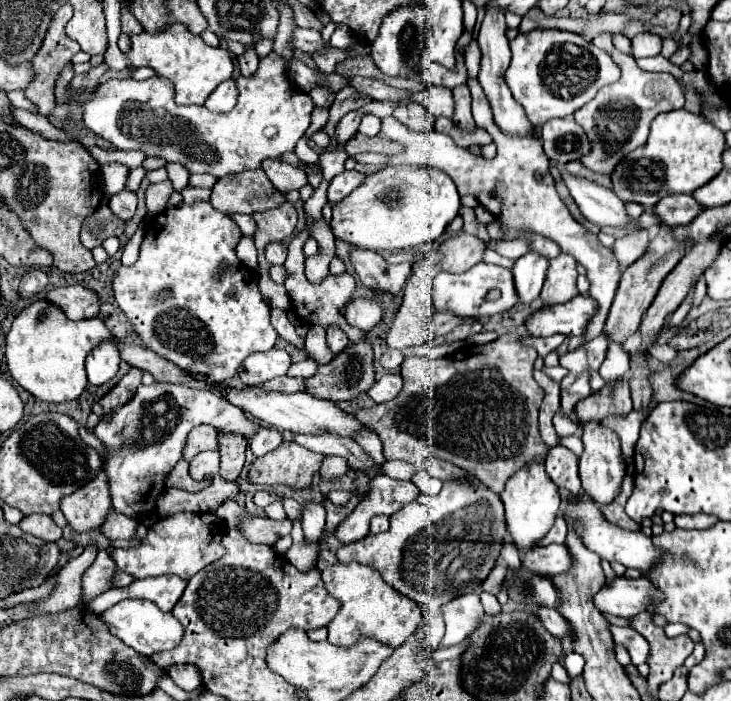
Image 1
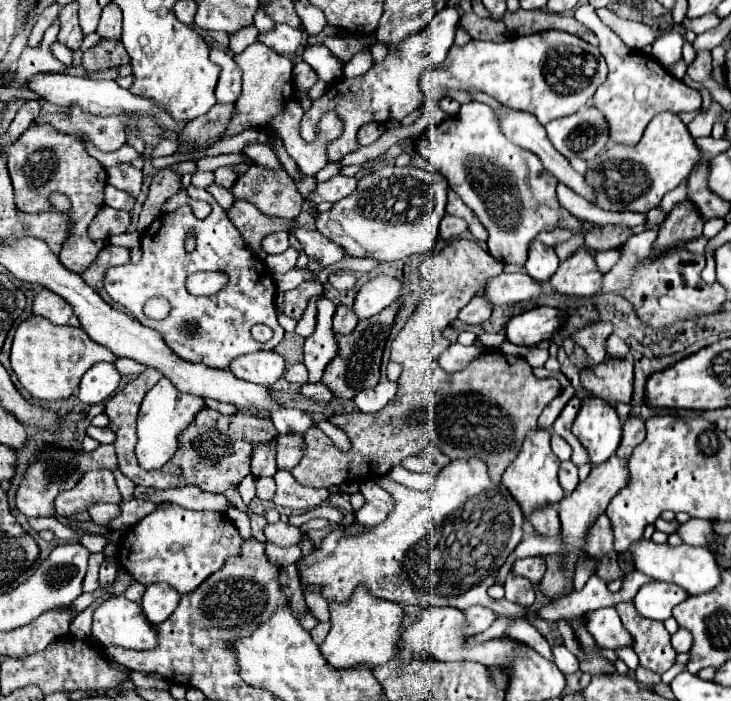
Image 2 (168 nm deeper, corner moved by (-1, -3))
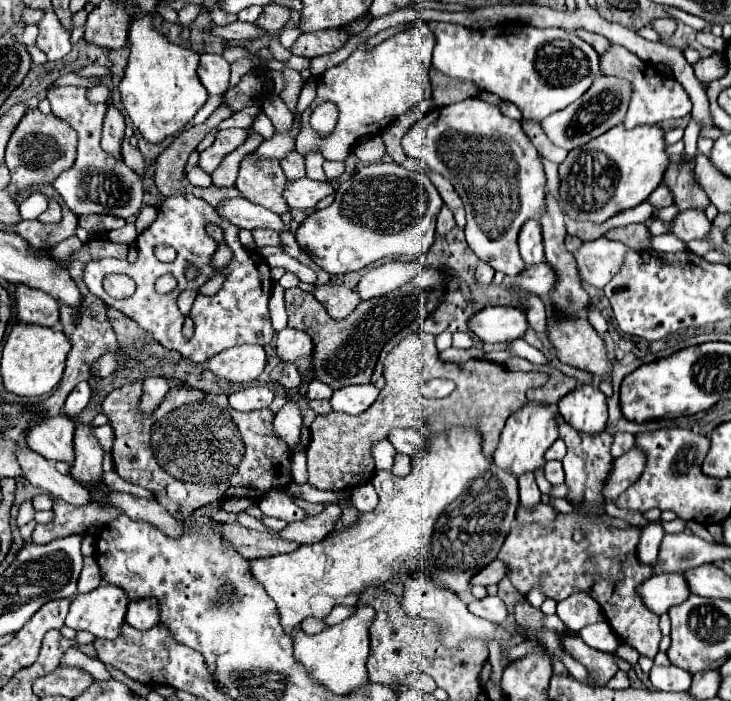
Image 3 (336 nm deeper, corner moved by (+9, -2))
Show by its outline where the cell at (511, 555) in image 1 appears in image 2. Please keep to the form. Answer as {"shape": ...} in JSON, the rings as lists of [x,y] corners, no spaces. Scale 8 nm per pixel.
{"shape":[[[511,573],[507,575],[505,581],[505,599],[513,601],[521,607],[531,607],[535,601],[535,591],[533,591],[533,583],[525,581],[523,577],[513,577]]]}

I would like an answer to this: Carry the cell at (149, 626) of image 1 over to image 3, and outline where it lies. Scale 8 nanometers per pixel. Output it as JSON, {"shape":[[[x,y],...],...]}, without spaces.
{"shape":[[[101,584],[89,594],[75,596],[65,624],[73,630],[87,630],[97,638],[115,640],[121,634],[128,604],[121,588]]]}

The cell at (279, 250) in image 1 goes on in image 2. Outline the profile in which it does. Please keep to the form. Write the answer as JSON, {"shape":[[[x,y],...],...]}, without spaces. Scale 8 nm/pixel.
{"shape":[[[277,231],[277,233],[269,233],[261,245],[263,245],[265,253],[277,255],[277,253],[283,253],[289,247],[287,239],[289,239],[287,231]]]}

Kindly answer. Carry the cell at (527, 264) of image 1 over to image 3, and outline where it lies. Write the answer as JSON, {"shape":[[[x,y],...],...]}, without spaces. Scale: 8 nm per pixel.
{"shape":[[[529,220],[523,224],[519,232],[519,250],[525,266],[541,264],[545,262],[543,256],[543,238],[541,238],[541,226],[535,220]]]}

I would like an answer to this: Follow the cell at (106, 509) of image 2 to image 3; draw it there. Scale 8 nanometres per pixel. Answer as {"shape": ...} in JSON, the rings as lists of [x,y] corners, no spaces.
{"shape":[[[17,446],[15,454],[23,476],[27,476],[31,484],[45,488],[55,498],[61,498],[73,506],[85,506],[91,502],[91,494],[81,484],[77,484],[69,474],[59,474],[55,466],[49,464],[49,460],[45,460],[31,448]]]}

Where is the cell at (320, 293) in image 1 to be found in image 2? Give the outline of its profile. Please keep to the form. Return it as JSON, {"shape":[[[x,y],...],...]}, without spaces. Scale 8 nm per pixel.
{"shape":[[[289,247],[289,249],[287,249],[285,253],[281,253],[281,255],[267,255],[267,257],[265,257],[265,263],[267,263],[267,267],[269,267],[273,273],[287,273],[289,269],[293,269],[297,257],[299,257],[297,249]]]}

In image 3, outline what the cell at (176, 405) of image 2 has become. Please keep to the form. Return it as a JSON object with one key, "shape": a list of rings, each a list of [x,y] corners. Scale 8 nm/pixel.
{"shape":[[[161,376],[147,378],[143,382],[143,396],[139,400],[139,412],[145,416],[151,416],[161,406],[161,402],[165,400],[169,388],[171,388],[171,384]]]}

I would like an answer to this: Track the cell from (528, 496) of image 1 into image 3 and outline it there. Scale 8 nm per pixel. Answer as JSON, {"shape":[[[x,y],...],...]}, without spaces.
{"shape":[[[529,402],[525,408],[521,408],[521,412],[515,412],[513,416],[509,416],[503,432],[501,432],[501,440],[499,440],[499,448],[495,452],[495,464],[513,474],[515,478],[527,474],[527,472],[537,472],[543,470],[545,466],[545,452],[551,448],[551,444],[559,438],[557,434],[557,426],[555,426],[555,408],[549,406],[541,406],[535,402]]]}

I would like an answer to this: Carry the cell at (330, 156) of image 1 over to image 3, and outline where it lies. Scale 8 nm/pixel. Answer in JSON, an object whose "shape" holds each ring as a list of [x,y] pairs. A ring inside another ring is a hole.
{"shape":[[[417,24],[411,30],[403,30],[383,40],[371,52],[367,52],[365,44],[361,44],[345,62],[329,68],[317,84],[317,98],[301,114],[301,130],[295,138],[297,152],[304,156],[317,150],[325,160],[345,160],[361,136],[381,134],[397,116],[417,106],[425,96],[431,98],[431,82],[427,72],[435,42],[437,38],[431,28],[427,24]],[[325,100],[335,102],[339,108],[339,120],[331,136],[319,136],[309,122],[311,110]]]}

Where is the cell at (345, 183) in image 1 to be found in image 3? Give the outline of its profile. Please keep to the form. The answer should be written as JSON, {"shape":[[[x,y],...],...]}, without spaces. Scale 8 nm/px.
{"shape":[[[307,176],[295,182],[287,182],[283,192],[289,208],[299,208],[299,210],[313,210],[321,198],[327,198],[331,194],[335,194],[331,182],[309,180]]]}

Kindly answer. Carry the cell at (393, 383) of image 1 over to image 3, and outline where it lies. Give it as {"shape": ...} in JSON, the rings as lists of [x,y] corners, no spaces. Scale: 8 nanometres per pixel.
{"shape":[[[361,384],[361,386],[345,386],[341,390],[335,390],[331,396],[331,406],[337,412],[345,414],[361,414],[365,412],[379,396],[379,388],[373,384]]]}

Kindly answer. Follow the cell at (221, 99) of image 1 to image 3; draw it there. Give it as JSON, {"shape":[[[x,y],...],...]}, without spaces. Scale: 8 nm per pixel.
{"shape":[[[201,54],[197,74],[211,96],[223,96],[229,88],[231,64],[219,54]]]}

